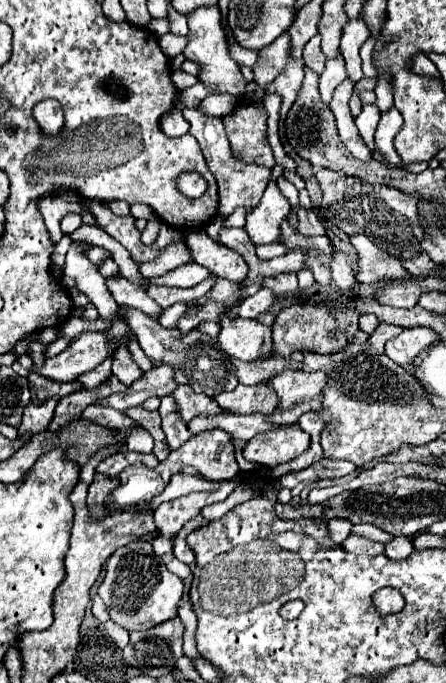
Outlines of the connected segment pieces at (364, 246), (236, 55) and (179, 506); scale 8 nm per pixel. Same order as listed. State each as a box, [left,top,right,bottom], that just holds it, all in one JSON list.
[[350,234,412,284],[228,32,258,66],[152,480,236,578]]

